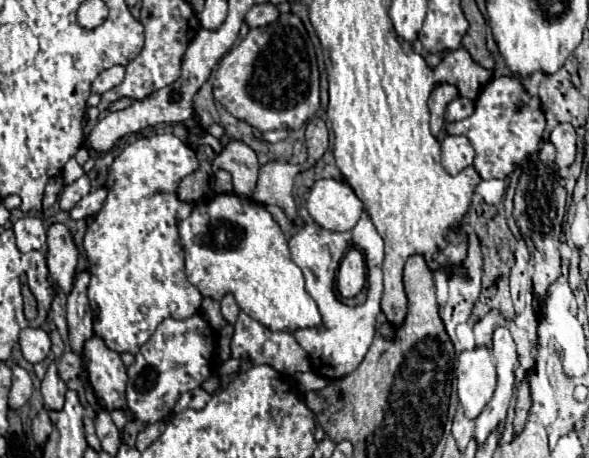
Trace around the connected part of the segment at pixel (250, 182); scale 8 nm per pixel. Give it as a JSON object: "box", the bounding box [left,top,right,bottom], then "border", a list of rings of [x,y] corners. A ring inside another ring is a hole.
{"box":[213,140,259,198],"border":[[[231,140],[223,146],[221,154],[213,160],[213,170],[227,170],[233,176],[233,188],[235,194],[241,198],[247,198],[253,194],[257,184],[257,172],[259,162],[253,148],[249,148],[245,142]]]}

